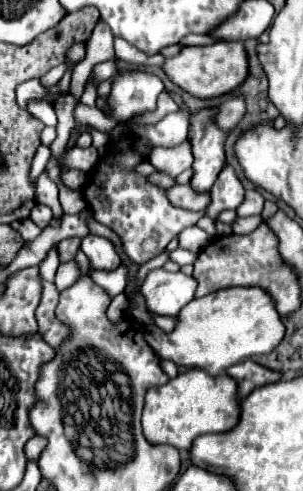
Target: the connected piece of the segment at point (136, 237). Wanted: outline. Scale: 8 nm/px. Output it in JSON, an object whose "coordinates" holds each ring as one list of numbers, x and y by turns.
{"coordinates":[[125,142,121,148,111,146,109,150,111,162,105,158,87,174,87,182,83,186,83,196,91,206,95,220,109,226,123,240,123,248,127,256,145,264,151,258,165,252,167,244,183,230,183,224,195,226,203,212,187,212,169,204,165,190,149,184,145,176,133,172,133,166,141,162,141,158,131,150,131,142]]}

